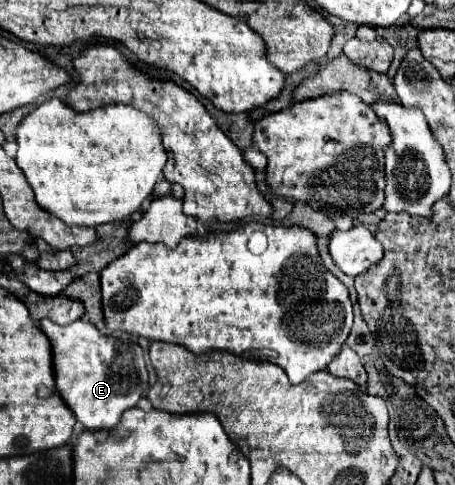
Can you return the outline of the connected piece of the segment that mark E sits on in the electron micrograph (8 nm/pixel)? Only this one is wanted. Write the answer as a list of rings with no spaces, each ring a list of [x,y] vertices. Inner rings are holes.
[[[43,319],[39,327],[51,343],[57,395],[85,429],[115,427],[123,411],[135,407],[139,397],[149,391],[143,351],[129,335],[113,333],[105,337],[85,319],[69,325],[57,325],[51,319]]]

